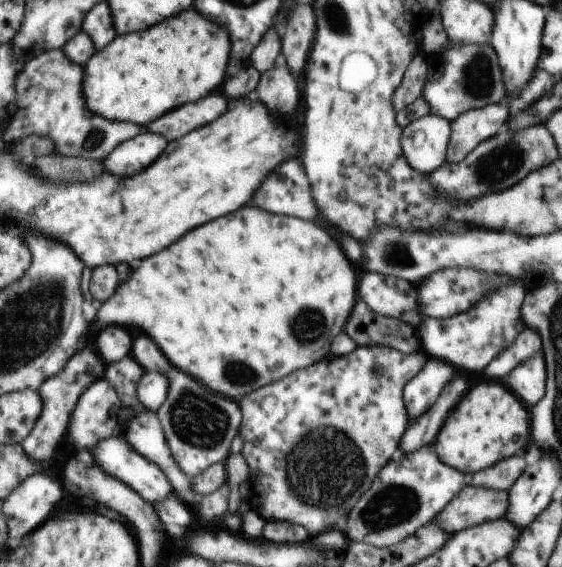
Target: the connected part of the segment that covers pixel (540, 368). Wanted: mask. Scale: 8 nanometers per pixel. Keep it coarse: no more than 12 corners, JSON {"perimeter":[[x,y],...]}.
{"perimeter":[[529,359],[504,383],[529,407],[546,392],[545,361]]}

